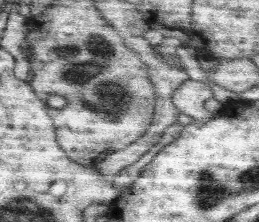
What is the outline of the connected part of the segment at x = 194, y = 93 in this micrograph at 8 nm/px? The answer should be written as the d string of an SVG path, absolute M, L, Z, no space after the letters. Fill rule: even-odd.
M188 78L173 92L171 101L181 113L191 116L195 121L207 122L217 114L206 108L206 102L211 98L214 96L209 85Z

